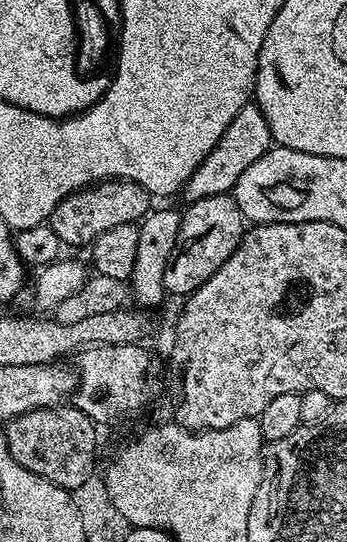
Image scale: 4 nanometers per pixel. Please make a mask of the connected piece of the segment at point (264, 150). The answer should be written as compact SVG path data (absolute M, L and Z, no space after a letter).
M255 102L245 104L243 110L239 110L239 114L235 114L235 118L231 118L231 126L227 126L223 138L219 138L219 142L213 147L211 154L207 154L207 158L203 158L203 162L195 170L195 174L191 174L191 178L186 182L183 189L186 201L192 202L199 198L211 198L232 193L238 187L236 184L240 182L241 175L252 164L259 163L268 154L272 144L273 135L267 126L267 118L263 118L263 110L259 110L259 106Z

